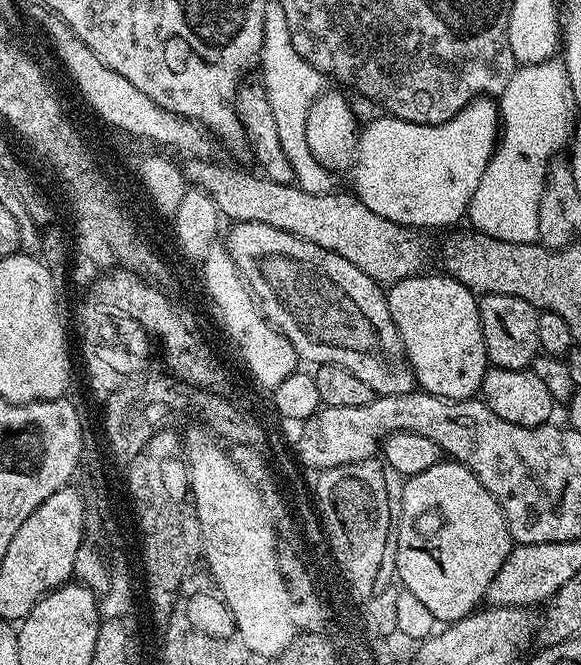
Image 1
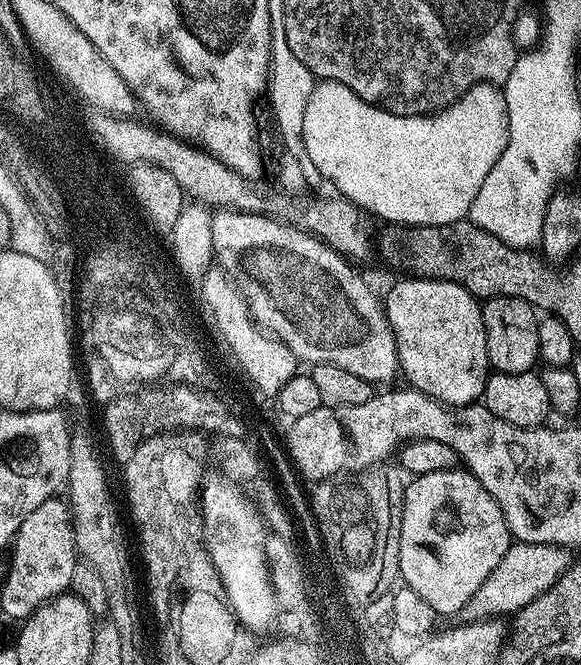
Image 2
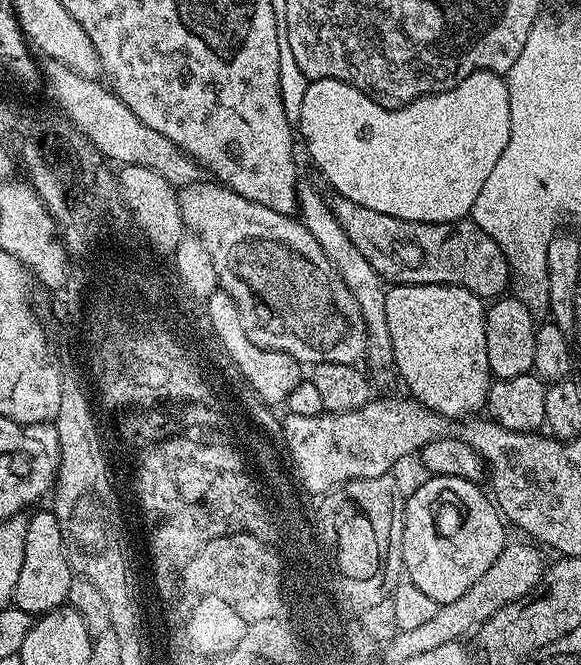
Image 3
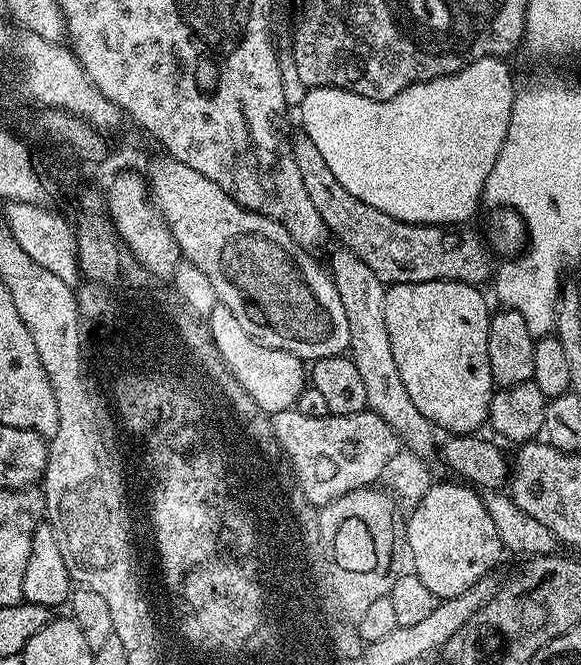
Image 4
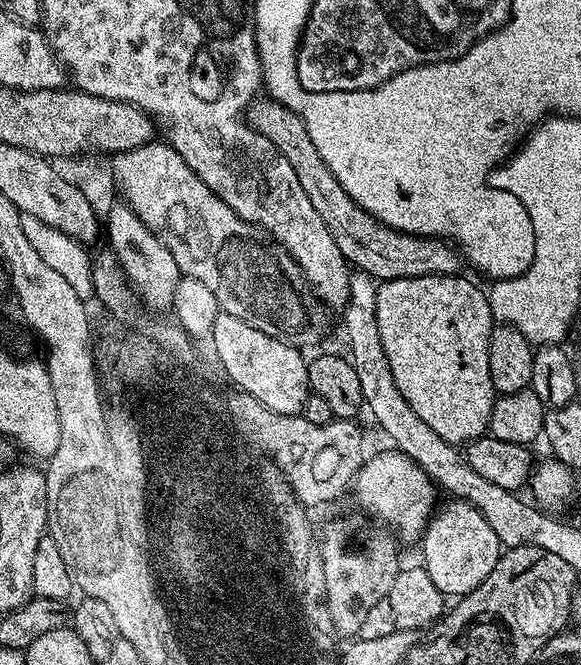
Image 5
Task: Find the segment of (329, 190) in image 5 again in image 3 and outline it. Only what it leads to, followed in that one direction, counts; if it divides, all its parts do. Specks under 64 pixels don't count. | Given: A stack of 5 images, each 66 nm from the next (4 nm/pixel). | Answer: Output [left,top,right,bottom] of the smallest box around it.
[330,194,510,298]

